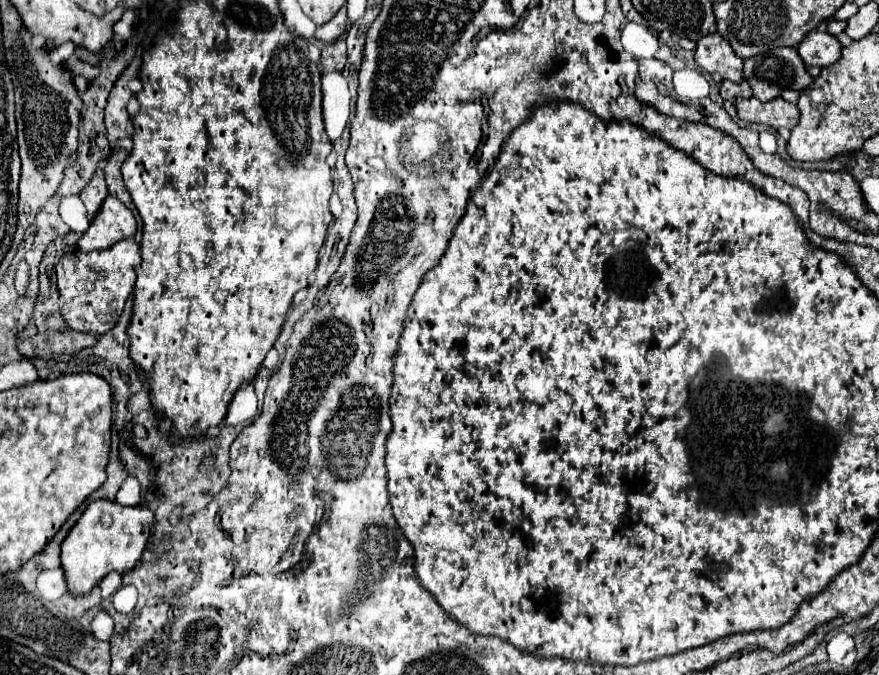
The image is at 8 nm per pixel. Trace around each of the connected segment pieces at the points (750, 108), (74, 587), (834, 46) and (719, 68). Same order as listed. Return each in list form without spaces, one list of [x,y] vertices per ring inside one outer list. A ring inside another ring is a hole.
[[[755,97],[749,99],[735,99],[737,115],[749,123],[761,123],[773,129],[793,129],[799,121],[799,111],[793,103],[785,101],[783,97],[773,99],[771,103],[761,103]]]
[[[99,499],[89,503],[89,507],[83,511],[79,521],[71,527],[67,537],[61,543],[61,567],[67,577],[69,593],[79,597],[89,593],[107,573],[119,571],[127,573],[131,571],[139,559],[141,553],[147,547],[147,539],[151,535],[149,523],[153,523],[153,513],[147,507],[121,507],[115,501]],[[109,513],[113,517],[113,523],[109,527],[101,525],[101,515]]]
[[[815,29],[801,41],[799,55],[807,67],[827,67],[841,57],[841,43],[831,33]]]
[[[719,33],[705,35],[697,41],[695,61],[703,71],[717,73],[721,79],[743,81],[743,59],[731,51],[731,45]]]

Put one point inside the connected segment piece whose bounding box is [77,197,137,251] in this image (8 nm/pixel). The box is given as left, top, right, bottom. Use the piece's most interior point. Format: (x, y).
(114, 222)

